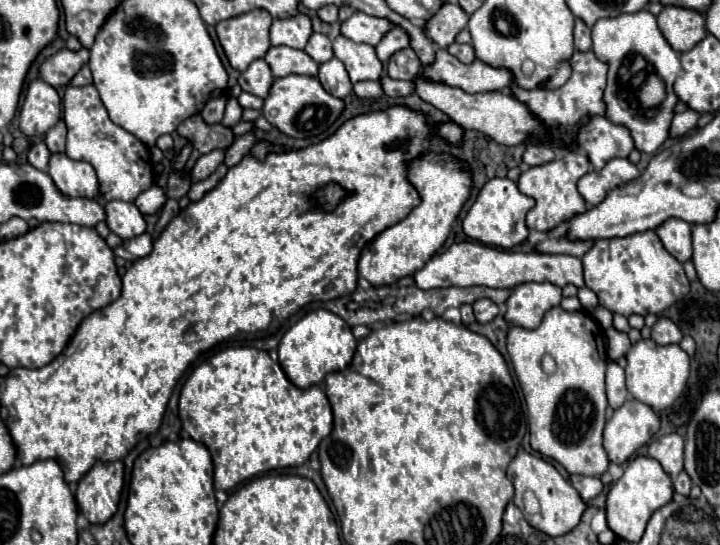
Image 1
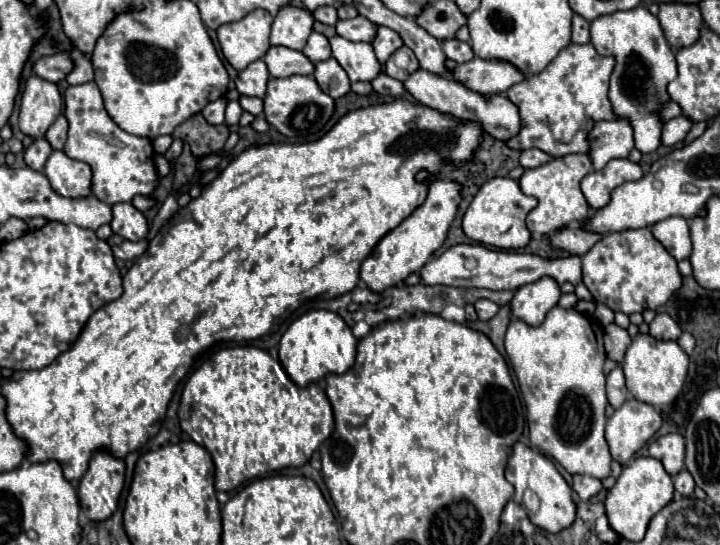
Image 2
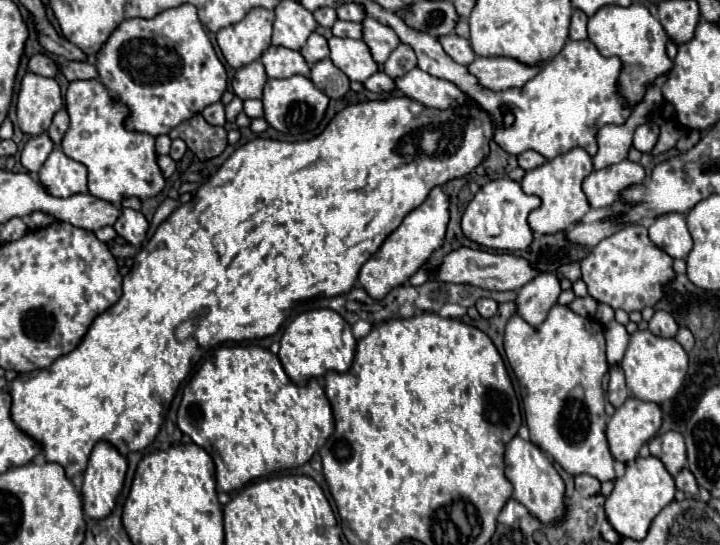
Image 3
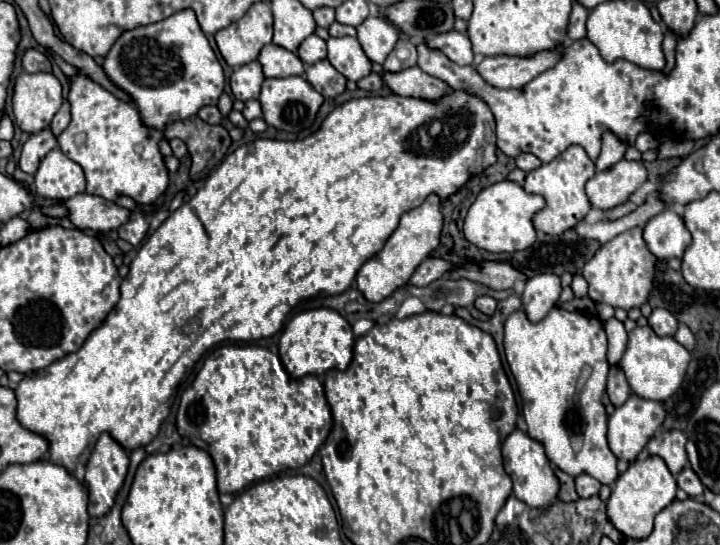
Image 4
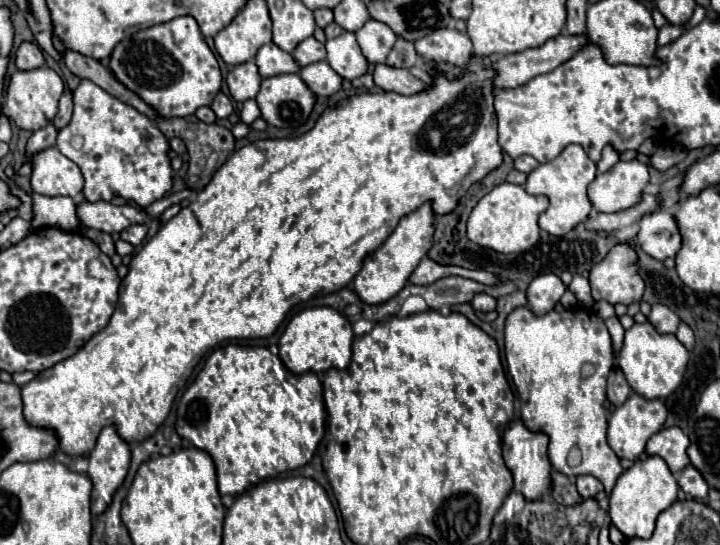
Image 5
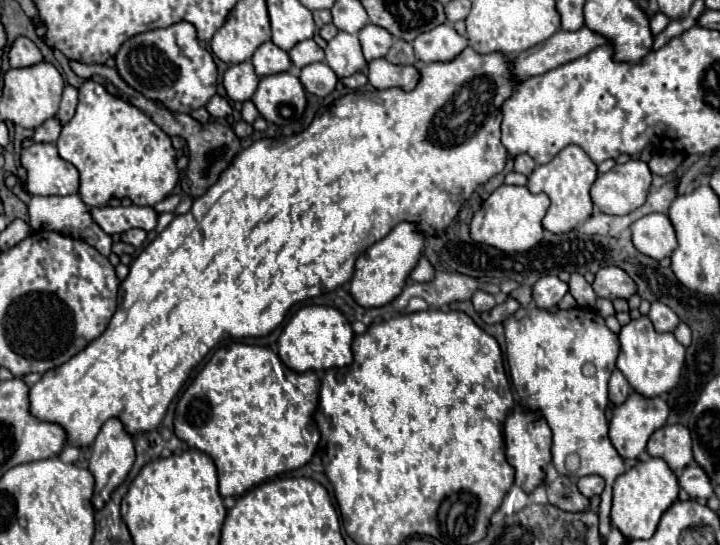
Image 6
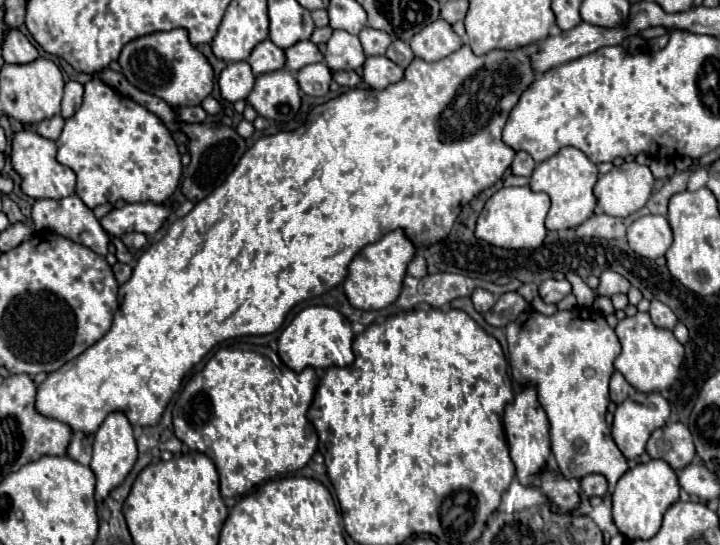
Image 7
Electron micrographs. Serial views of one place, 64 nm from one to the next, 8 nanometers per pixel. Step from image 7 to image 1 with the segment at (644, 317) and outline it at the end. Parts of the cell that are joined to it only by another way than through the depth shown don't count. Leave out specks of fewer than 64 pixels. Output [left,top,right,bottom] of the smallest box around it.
[626,340,690,410]

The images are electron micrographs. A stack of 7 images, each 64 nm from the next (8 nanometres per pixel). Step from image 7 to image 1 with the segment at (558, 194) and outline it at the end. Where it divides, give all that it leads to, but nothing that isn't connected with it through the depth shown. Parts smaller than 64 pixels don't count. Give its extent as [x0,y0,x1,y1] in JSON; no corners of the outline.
[518,152,592,232]

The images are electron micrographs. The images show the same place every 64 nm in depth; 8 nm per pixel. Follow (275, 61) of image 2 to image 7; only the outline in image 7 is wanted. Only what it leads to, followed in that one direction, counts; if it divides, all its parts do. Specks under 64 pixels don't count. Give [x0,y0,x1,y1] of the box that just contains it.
[246,40,284,76]

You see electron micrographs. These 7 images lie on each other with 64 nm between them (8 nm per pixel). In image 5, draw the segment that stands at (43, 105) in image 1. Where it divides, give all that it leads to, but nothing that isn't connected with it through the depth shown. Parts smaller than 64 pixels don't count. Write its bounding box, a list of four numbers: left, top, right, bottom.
[2,66,64,130]

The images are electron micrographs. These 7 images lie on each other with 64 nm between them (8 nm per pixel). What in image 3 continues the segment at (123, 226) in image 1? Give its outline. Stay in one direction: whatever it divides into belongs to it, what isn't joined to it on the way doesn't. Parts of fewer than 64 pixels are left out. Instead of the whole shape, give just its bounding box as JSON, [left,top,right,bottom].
[114,208,148,246]

